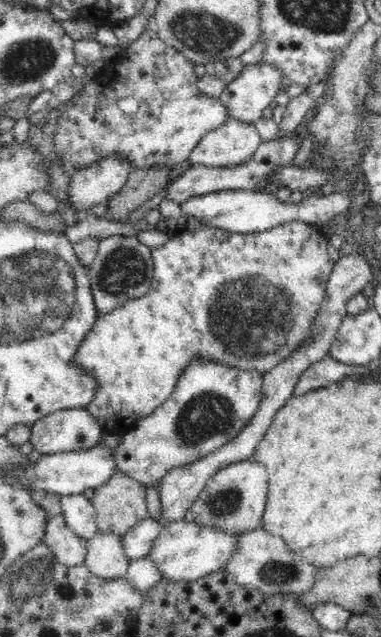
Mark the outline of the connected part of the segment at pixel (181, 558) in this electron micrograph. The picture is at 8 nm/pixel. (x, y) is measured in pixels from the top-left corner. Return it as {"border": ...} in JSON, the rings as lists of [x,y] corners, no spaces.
{"border":[[[180,520],[163,527],[148,557],[153,560],[163,578],[175,583],[177,581],[195,581],[204,575],[223,569],[231,557],[240,535]]]}

